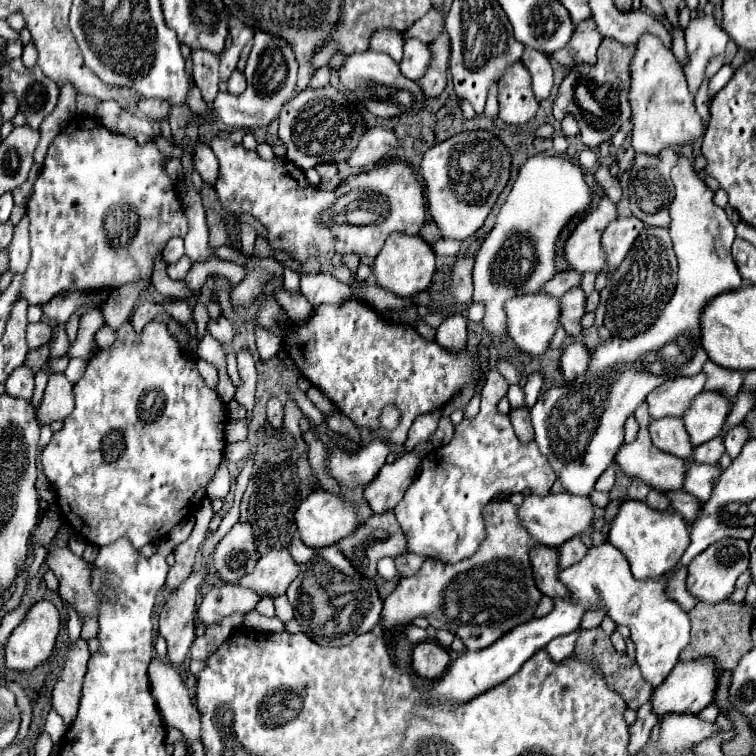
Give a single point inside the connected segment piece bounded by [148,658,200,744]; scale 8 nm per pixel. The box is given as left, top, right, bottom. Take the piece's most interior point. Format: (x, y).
(168, 688)

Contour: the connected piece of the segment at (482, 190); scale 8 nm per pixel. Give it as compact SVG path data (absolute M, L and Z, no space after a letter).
M488 130L456 134L432 148L422 158L420 174L426 186L426 204L440 236L466 240L490 214L494 202L510 176L510 154L506 146Z

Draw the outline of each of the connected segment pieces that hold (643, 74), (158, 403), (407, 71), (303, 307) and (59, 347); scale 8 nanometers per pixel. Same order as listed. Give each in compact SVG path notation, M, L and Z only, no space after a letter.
M642 34L636 42L636 54L630 64L630 92L632 106L632 148L634 152L658 154L666 146L680 146L694 142L702 134L702 118L696 112L694 96L688 92L688 82L680 62L670 48L654 34Z
M130 320L124 322L122 328L116 330L114 344L110 348L100 348L92 354L84 376L74 386L74 396L76 396L74 412L64 420L64 428L60 432L54 432L50 444L42 452L42 468L44 468L46 478L58 492L58 506L62 510L64 520L70 524L70 528L76 534L82 534L88 542L92 542L96 546L106 546L106 544L116 542L118 538L128 538L130 544L136 550L140 550L144 544L154 544L154 542L166 538L176 524L180 524L182 520L186 520L188 516L192 516L198 510L198 506L206 494L206 486L212 480L214 472L218 470L218 464L224 456L224 446L226 446L226 442L224 442L224 428L228 422L226 404L220 400L216 390L206 386L206 382L202 380L202 376L196 368L196 362L182 354L178 342L172 338L166 324L156 322L156 320L146 324L140 332L136 332L132 328Z
M410 38L404 44L404 58L400 62L400 72L408 78L408 80L418 80L424 76L428 64L430 64L430 48L428 44L420 42L418 38Z
M280 290L274 294L274 298L288 312L288 316L294 324L306 322L314 312L314 306L302 294L288 294L286 290Z
M62 324L54 326L52 330L52 340L50 340L50 358L60 358L64 356L64 352L68 352L68 336L66 336L66 330Z

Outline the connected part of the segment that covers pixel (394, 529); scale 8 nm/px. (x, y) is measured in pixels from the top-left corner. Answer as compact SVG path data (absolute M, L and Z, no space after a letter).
M394 512L370 516L362 526L356 528L352 536L346 536L340 542L340 548L358 568L358 572L368 578L376 576L376 564L380 558L394 558L408 552L406 536Z

